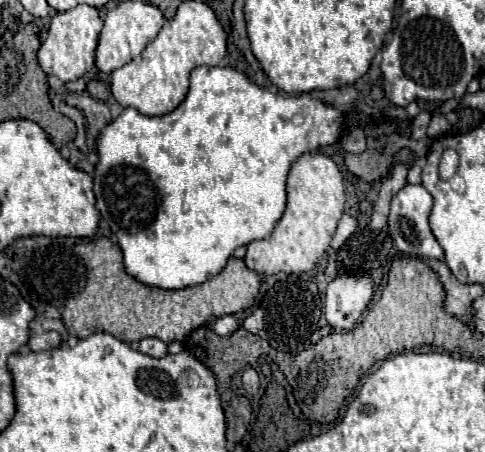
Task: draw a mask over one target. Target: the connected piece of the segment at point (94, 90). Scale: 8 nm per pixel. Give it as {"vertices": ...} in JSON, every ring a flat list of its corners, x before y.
{"vertices":[[89,81,87,82,88,93,96,99,107,101,108,96,110,96,110,91,105,84,99,81]]}

